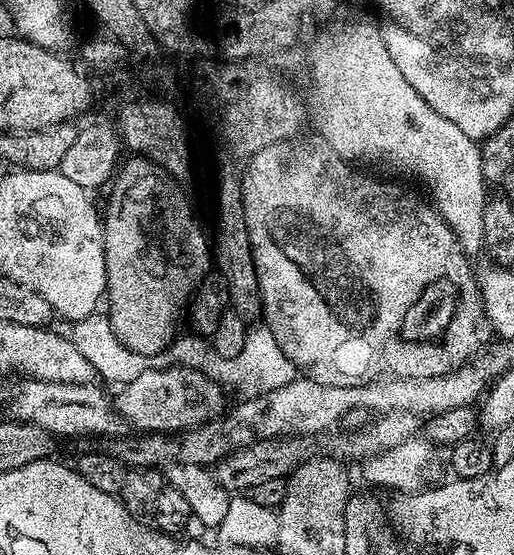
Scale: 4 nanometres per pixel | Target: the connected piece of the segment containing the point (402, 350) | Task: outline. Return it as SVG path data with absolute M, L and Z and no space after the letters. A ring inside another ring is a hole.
M297 135L295 137L291 137L290 139L286 139L285 141L279 141L278 143L270 143L270 147L262 147L262 151L258 151L257 153L251 154L247 158L248 166L245 169L242 169L242 201L244 206L246 207L246 227L250 231L250 247L252 248L252 254L254 255L254 263L256 264L256 270L258 271L258 283L260 284L260 304L262 306L262 318L264 317L264 321L268 324L268 329L272 332L272 337L277 341L279 352L283 353L285 358L289 362L292 361L297 365L299 372L301 374L307 375L312 378L313 381L321 381L323 385L359 385L361 383L367 382L369 379L375 378L377 376L376 373L381 369L381 374L384 375L399 375L401 377L437 377L438 375L442 375L443 373L449 373L450 371L454 371L459 365L465 365L467 361L472 360L473 357L476 356L477 353L481 352L493 340L494 332L493 326L489 321L488 310L485 308L485 302L483 296L480 294L479 284L476 282L476 275L466 275L466 277L462 277L462 279L450 279L450 283L448 283L448 279L444 279L444 287L448 289L448 295L430 295L430 297L426 297L426 289L424 287L430 287L430 283L432 283L432 279L430 279L430 275L434 273L434 271L442 271L442 273L448 273L448 271L458 271L460 267L466 267L467 261L462 261L462 254L458 253L458 249L456 249L456 245L459 241L454 241L452 236L456 234L455 230L452 229L451 223L447 220L443 213L441 213L440 209L436 207L435 204L427 196L419 197L418 194L415 193L412 189L407 189L404 184L396 179L388 179L392 181L383 181L380 177L371 177L368 172L363 168L357 167L349 158L342 156L342 154L325 138L323 135L315 135L316 137L304 137L305 135ZM424 291L424 295L422 295L422 299L426 301L426 299L436 299L436 313L434 315L438 315L436 317L436 321L438 323L420 323L420 321L426 321L424 317L418 317L418 315L424 315L424 311L422 309L414 309L416 305L418 305L418 297L420 297L420 293Z

